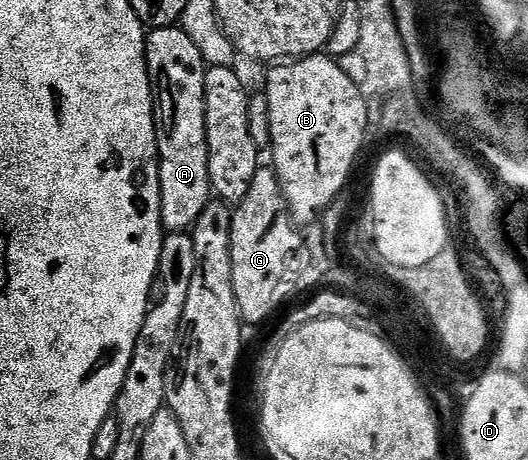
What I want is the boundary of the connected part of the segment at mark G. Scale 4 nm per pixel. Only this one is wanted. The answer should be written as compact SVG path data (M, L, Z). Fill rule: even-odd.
M259 168L251 180L251 188L247 188L247 196L236 203L231 224L231 284L235 288L237 313L246 327L257 326L272 316L273 309L278 305L274 299L275 288L287 278L289 266L291 270L291 263L302 246L302 231L291 217L289 207L285 205L277 173L272 168Z

